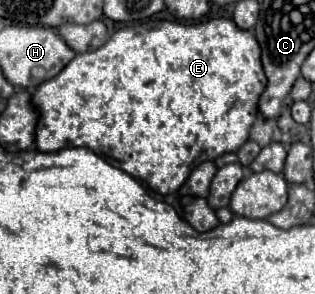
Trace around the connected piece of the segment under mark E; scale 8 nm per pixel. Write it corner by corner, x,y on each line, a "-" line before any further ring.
216,18
216,20
206,20
198,24
181,23
169,20
151,19
149,22
139,22
114,32
114,36
100,48
84,54
76,54
76,58
52,80
46,80
36,88
32,94
32,106
38,112
38,122
36,122
36,148
40,152
56,152
60,148
68,146
84,146
96,152
102,158
116,160
118,166
128,172
134,178
144,180
154,192
160,194
174,194
180,190
180,186
186,182
190,172
196,168
196,162
208,162
216,160
218,156
226,152
236,152
246,140
248,140
248,128
254,124
258,110
258,96
262,94
266,86
266,76
260,64
260,46
250,30
240,30
232,20

